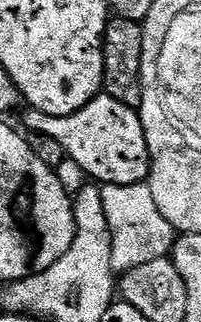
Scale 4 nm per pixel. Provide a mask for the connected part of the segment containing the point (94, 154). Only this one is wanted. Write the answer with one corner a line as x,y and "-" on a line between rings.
101,93
78,109
78,113
66,117
54,117
31,109
25,110
23,115
25,132
37,131
54,137
54,141
62,145
65,156
71,162
73,159
88,174
89,180
100,185
134,185
147,180
150,160
137,108
122,105
122,101
114,101
114,97

